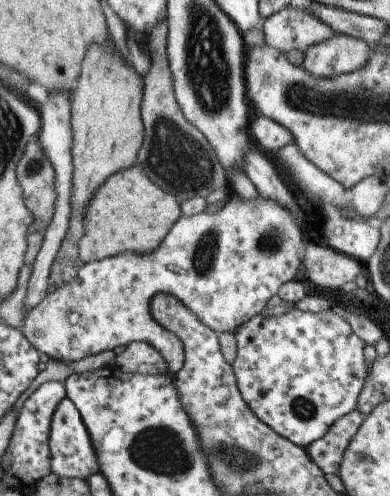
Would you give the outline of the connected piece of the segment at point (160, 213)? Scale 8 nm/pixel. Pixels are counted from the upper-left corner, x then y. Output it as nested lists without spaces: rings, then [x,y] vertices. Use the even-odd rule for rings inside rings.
[[[137,164],[110,175],[98,187],[85,208],[86,210],[83,212],[85,233],[79,240],[79,257],[84,264],[98,262],[106,257],[114,257],[126,251],[132,251],[139,255],[155,251],[173,224],[182,216],[181,205],[177,198],[151,181],[143,168]]]

